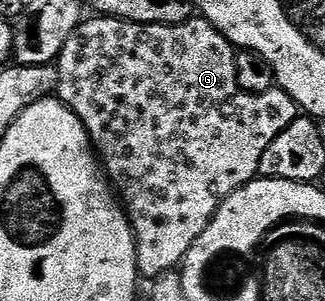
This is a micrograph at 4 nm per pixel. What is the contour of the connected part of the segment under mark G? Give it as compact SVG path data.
M100 16L95 19L96 20L92 20L92 18L85 19L84 23L78 26L78 30L74 30L74 34L70 34L70 42L66 42L66 46L62 46L62 54L54 65L56 69L56 87L54 92L60 101L82 122L82 126L88 132L88 138L92 141L92 147L98 157L99 163L102 165L103 171L106 173L107 179L114 185L115 191L118 193L119 199L126 209L128 222L132 226L132 236L136 239L137 273L139 273L141 277L148 276L147 278L155 278L167 272L177 271L177 269L183 265L190 246L194 246L196 239L206 230L206 226L214 218L214 214L222 206L224 199L230 194L234 194L242 185L257 179L260 163L262 162L262 154L266 154L266 146L270 146L270 142L274 142L274 138L278 138L278 134L282 134L282 130L286 130L286 126L290 126L290 122L294 122L298 119L298 109L296 103L292 101L292 95L279 86L273 86L270 91L263 92L257 96L253 92L242 90L242 86L238 86L238 74L236 73L237 49L209 22L209 20L193 18L187 20L185 24L135 24L129 20L117 20L114 16Z

